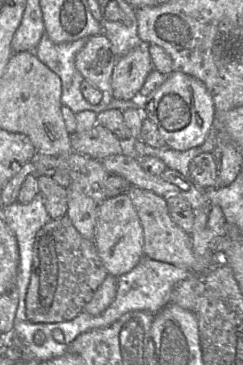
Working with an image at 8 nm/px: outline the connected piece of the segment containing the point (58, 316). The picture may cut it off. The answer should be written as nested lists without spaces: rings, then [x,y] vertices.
[[[66,214],[51,219],[36,234],[26,294],[26,318],[32,323],[57,323],[78,316],[108,275],[93,241],[84,238]]]

